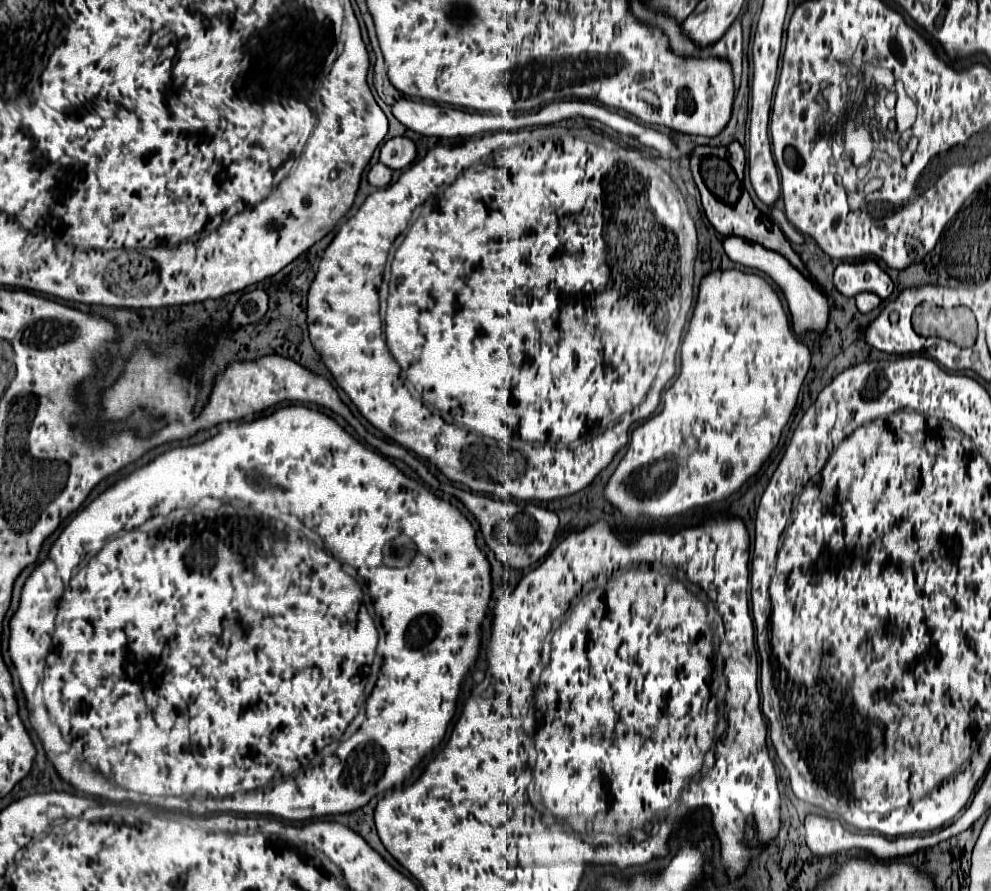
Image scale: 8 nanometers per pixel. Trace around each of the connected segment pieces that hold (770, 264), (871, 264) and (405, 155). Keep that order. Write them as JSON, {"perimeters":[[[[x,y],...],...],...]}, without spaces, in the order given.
{"perimeters":[[[[738,236],[724,238],[722,246],[724,246],[724,250],[726,250],[726,254],[732,262],[742,264],[742,266],[752,268],[752,270],[766,272],[784,290],[784,296],[788,300],[788,308],[792,312],[792,322],[794,322],[796,332],[806,332],[806,330],[822,332],[826,328],[826,322],[828,322],[828,302],[826,302],[826,298],[822,296],[820,290],[814,288],[814,284],[810,280],[806,280],[806,276],[802,276],[796,268],[792,268],[792,264],[786,258],[782,258],[778,252],[766,250],[764,246],[758,246],[754,242],[746,242],[744,238],[738,238]]],[[[874,260],[854,264],[842,262],[834,270],[834,286],[846,298],[854,298],[860,292],[872,292],[886,300],[894,290],[890,276]]],[[[396,136],[384,142],[380,148],[380,162],[392,170],[408,168],[416,160],[416,146],[406,136]]]]}

